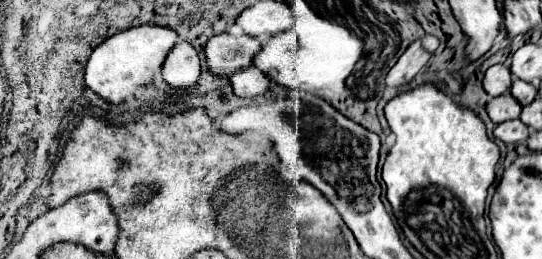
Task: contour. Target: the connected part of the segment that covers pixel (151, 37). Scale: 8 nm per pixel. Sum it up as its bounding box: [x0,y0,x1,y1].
[86,26,178,104]

